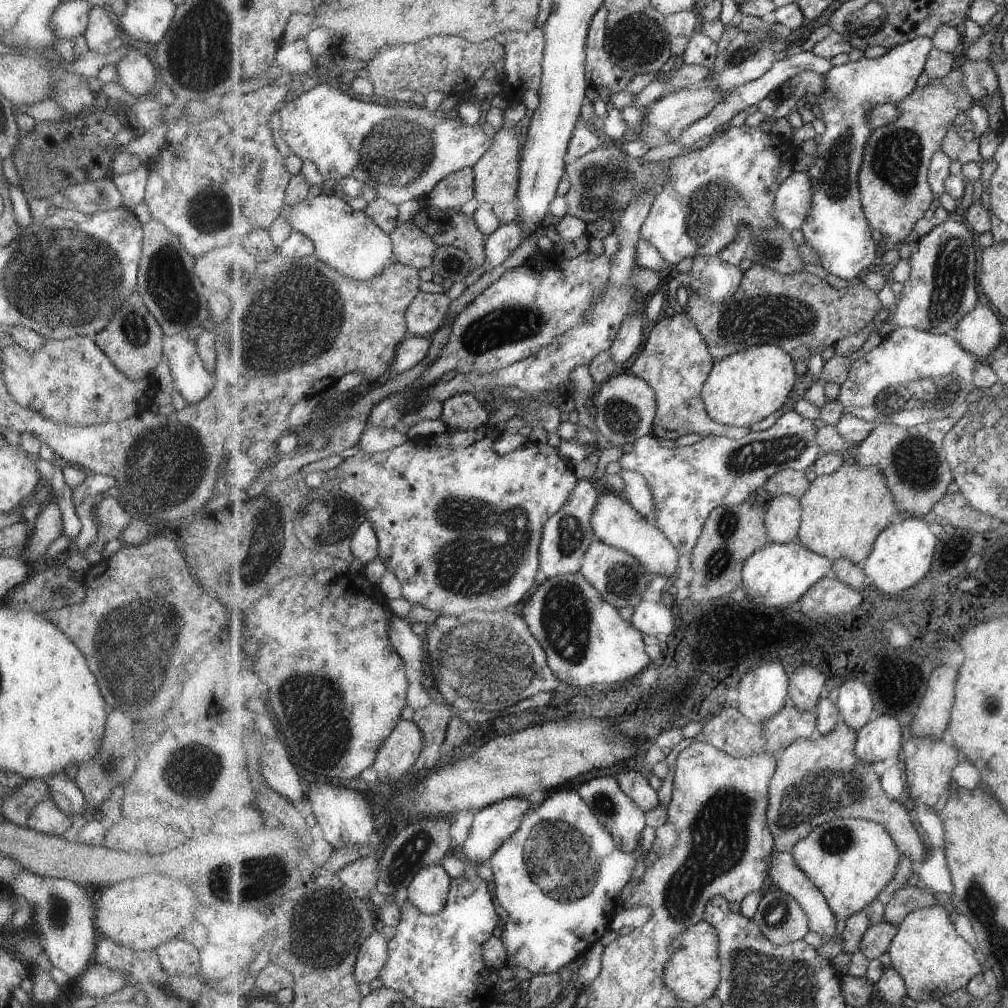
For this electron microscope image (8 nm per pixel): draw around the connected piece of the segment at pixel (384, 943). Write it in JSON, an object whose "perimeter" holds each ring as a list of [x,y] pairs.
{"perimeter":[[[379,924],[375,932],[369,934],[369,939],[358,952],[355,977],[359,985],[380,979],[380,973],[388,964],[389,940],[385,940],[381,926]]]}

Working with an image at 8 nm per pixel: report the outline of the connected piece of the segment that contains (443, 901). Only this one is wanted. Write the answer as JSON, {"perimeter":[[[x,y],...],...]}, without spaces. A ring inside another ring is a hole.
{"perimeter":[[[431,864],[411,882],[409,900],[425,914],[438,914],[447,906],[451,886],[451,876],[442,864]]]}

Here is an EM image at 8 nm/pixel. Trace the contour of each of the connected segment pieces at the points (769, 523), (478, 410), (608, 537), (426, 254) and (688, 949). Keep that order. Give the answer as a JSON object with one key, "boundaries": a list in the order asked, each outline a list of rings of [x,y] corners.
{"boundaries":[[[[781,495],[766,502],[766,527],[775,543],[791,543],[798,540],[803,518],[801,501],[793,495]]],[[[457,394],[443,404],[441,421],[447,430],[475,430],[486,428],[490,412],[472,394]]],[[[613,490],[608,494],[600,496],[599,504],[597,506],[597,512],[593,514],[593,531],[599,541],[605,542],[605,544],[612,545],[615,548],[621,548],[625,552],[629,552],[631,556],[635,556],[638,561],[647,568],[649,574],[662,575],[665,578],[676,576],[679,566],[680,554],[677,551],[675,545],[673,545],[667,536],[655,526],[651,521],[645,519],[625,498],[623,493],[616,494]]],[[[407,221],[390,235],[394,245],[397,261],[412,268],[423,270],[431,269],[435,252],[440,248],[414,222]]],[[[703,920],[679,934],[673,940],[673,955],[665,962],[665,986],[679,998],[693,1006],[701,1005],[705,1000],[716,996],[721,981],[720,936],[717,930]]]]}

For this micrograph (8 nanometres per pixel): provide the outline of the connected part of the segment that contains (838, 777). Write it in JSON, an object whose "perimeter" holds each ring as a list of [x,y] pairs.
{"perimeter":[[[843,724],[836,727],[833,732],[819,737],[816,741],[799,739],[791,744],[787,750],[779,755],[776,776],[773,776],[769,790],[768,822],[772,830],[772,836],[776,841],[776,852],[791,853],[793,846],[809,836],[818,825],[828,824],[838,817],[868,819],[884,825],[897,847],[913,863],[925,862],[928,849],[918,831],[915,817],[910,813],[913,808],[899,800],[889,800],[887,792],[883,790],[881,778],[875,772],[875,763],[867,764],[857,756],[858,731],[854,731],[849,725]]]}

